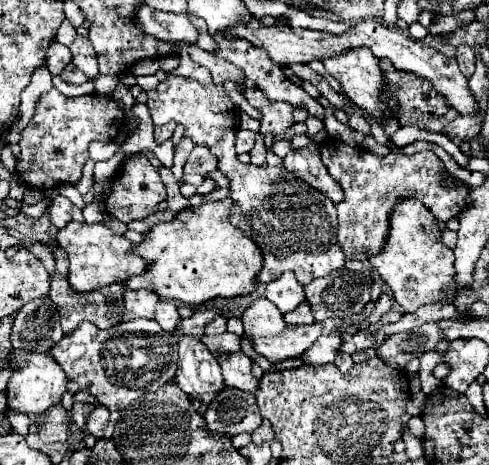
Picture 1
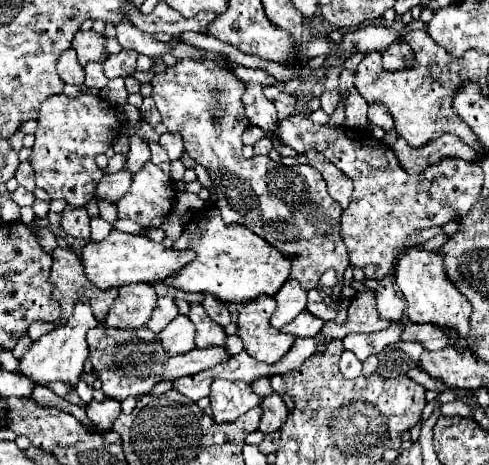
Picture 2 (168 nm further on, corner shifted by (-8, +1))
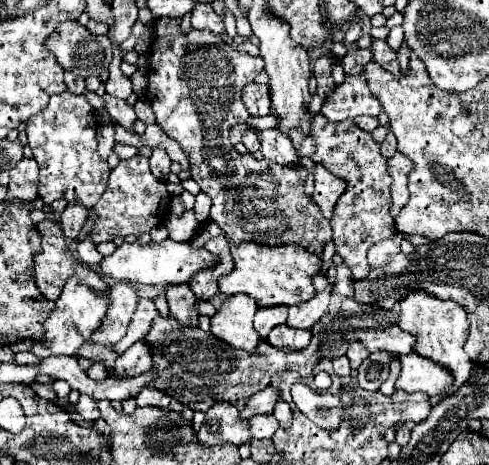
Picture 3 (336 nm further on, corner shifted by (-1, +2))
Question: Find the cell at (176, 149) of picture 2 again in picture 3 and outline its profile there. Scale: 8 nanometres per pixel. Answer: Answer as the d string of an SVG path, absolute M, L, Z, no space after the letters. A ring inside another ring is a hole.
M157 147L153 149L153 155L151 155L151 173L161 179L161 181L167 181L167 175L169 175L169 167L171 167L171 159L167 157L165 149Z

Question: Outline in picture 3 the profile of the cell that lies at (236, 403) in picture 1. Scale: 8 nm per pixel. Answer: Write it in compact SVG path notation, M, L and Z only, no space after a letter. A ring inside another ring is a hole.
M255 415L249 419L249 429L255 439L271 439L279 429L279 423L273 415Z

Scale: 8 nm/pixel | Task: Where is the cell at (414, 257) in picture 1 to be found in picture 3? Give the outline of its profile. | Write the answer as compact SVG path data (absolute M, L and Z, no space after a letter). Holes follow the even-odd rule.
M423 291L409 293L399 303L399 307L401 307L399 327L417 337L417 345L413 345L413 353L431 359L437 365L441 365L453 373L453 385L445 391L445 395L453 395L461 385L467 383L471 369L473 369L473 361L469 361L469 355L465 355L465 351L463 351L463 345L465 345L467 333L469 333L469 321L467 321L465 309L453 301L441 301Z

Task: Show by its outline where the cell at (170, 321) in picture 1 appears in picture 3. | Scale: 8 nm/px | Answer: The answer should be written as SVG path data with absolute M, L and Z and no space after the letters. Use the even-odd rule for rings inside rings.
M137 299L137 309L135 309L135 313L133 313L133 319L131 319L131 325L129 325L129 329L127 329L127 335L125 335L117 345L113 345L113 351L115 351L117 355L121 355L121 353L125 353L135 341L143 339L143 335L149 331L149 325L151 325L151 321L155 319L157 313L159 313L159 311L155 309L155 305L153 305L151 299Z

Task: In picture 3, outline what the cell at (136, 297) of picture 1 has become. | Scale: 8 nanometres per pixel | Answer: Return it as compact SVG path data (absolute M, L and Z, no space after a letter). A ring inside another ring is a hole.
M115 283L111 289L111 307L101 323L101 327L91 335L91 341L95 345L113 347L121 337L127 333L131 315L137 307L137 293L129 283Z

